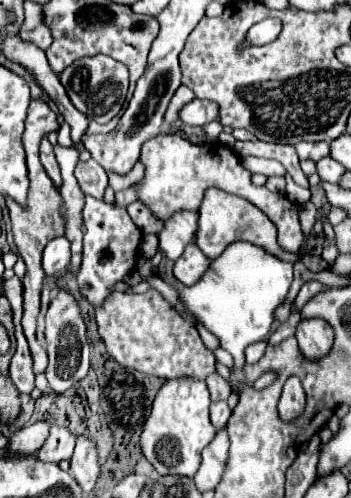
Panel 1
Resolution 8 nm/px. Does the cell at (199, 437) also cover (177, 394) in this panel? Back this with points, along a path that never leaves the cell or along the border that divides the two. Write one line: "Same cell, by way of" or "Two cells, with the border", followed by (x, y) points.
Same cell, by way of (185, 416)

